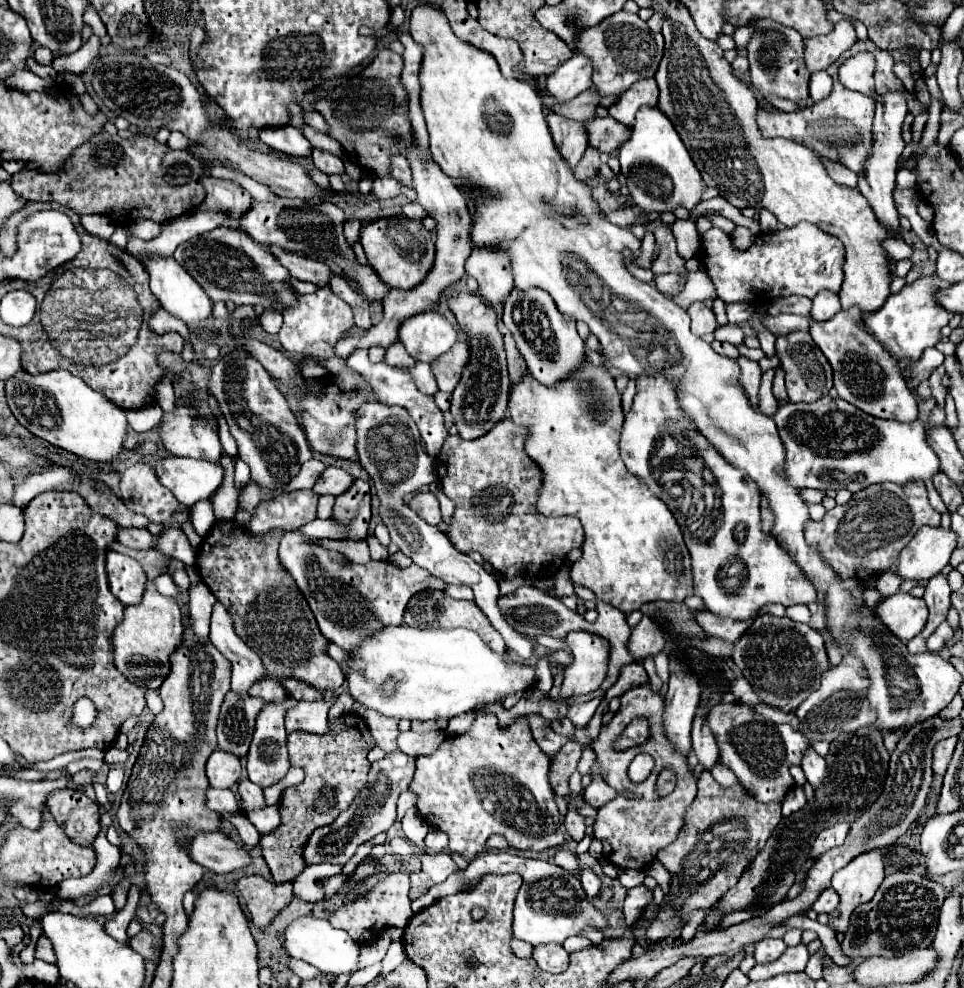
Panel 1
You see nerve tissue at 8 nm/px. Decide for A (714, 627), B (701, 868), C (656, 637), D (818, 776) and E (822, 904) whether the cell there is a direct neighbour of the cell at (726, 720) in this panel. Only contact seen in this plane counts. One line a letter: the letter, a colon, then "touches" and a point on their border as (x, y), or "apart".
A: apart
B: touches (754, 796)
C: apart
D: touches (803, 753)
E: apart

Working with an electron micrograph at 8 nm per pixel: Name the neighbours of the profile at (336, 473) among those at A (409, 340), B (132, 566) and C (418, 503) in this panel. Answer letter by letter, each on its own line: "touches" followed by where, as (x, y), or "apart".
A: apart
B: apart
C: apart

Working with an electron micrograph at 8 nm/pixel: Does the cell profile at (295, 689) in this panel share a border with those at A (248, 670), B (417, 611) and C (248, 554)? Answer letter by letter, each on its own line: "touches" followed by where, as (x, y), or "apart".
A: apart
B: apart
C: touches (306, 682)

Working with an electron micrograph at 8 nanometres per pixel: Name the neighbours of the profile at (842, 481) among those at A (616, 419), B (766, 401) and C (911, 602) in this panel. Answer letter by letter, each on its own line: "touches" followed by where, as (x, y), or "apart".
A: apart
B: touches (775, 410)
C: apart

